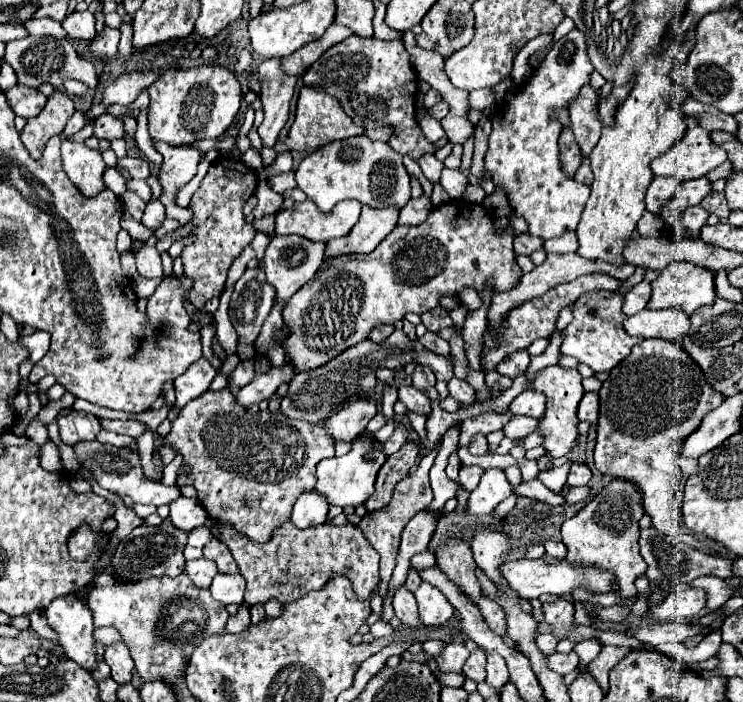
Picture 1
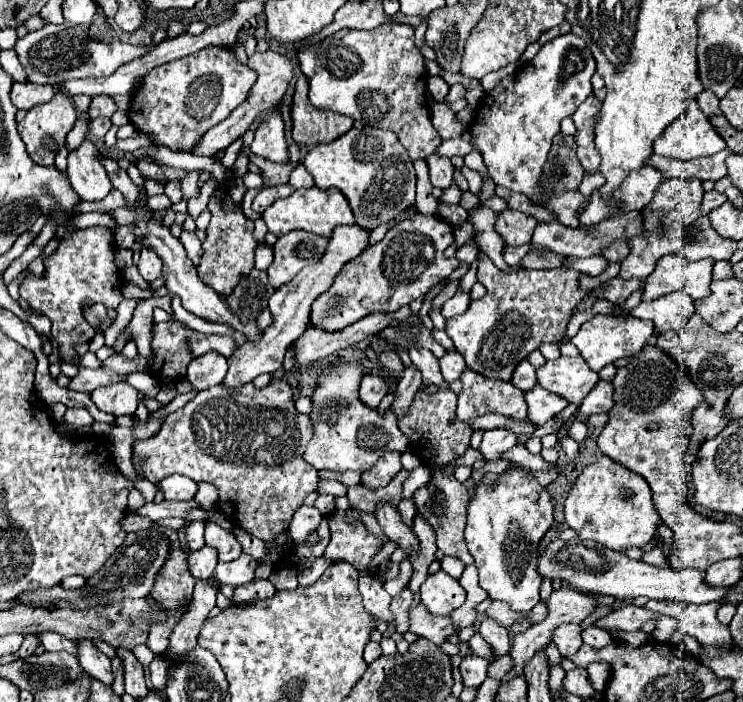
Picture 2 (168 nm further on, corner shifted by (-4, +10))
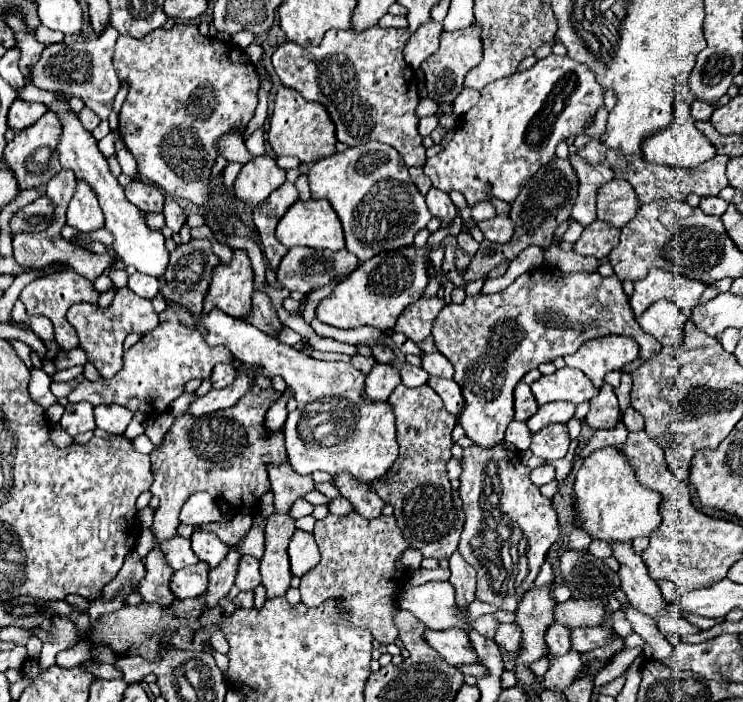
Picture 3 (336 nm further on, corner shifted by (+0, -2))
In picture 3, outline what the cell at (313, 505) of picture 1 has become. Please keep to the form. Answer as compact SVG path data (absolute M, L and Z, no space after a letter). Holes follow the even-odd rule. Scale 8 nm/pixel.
M295 530L295 534L289 540L287 554L291 562L291 572L295 576L303 576L307 570L319 564L319 548L315 544L315 538L311 532L305 530Z

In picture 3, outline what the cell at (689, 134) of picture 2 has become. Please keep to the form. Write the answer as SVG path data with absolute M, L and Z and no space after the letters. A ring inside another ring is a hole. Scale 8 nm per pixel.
M675 102L675 120L663 132L657 132L649 140L643 142L643 160L653 164L667 164L673 168L695 168L715 156L715 148L709 140L695 128L695 120L691 120L691 108L685 102Z

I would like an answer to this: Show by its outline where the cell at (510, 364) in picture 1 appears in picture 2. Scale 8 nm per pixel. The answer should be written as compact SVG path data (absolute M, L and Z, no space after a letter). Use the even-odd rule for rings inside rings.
M527 360L519 362L517 368L515 368L515 372L513 372L513 380L511 380L511 382L513 382L515 388L519 388L521 392L529 392L529 390L537 384L535 368L533 368Z

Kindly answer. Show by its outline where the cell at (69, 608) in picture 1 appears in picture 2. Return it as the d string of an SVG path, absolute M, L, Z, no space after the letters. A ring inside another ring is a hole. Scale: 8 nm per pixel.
M79 640L77 642L79 646L79 664L81 668L93 676L95 680L99 680L101 684L105 686L111 686L113 684L113 672L111 672L111 660L99 652L91 640Z

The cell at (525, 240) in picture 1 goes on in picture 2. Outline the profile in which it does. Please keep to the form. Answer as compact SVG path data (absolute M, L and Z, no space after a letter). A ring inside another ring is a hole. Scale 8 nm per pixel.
M511 208L499 212L495 220L495 230L503 238L503 242L509 246L529 244L535 226L537 226L537 220L533 216Z

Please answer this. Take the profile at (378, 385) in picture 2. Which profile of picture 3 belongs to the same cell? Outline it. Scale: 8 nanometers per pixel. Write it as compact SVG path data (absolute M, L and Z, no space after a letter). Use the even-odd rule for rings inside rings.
M375 364L365 380L365 394L373 402L385 402L389 394L399 386L399 372L389 364Z

